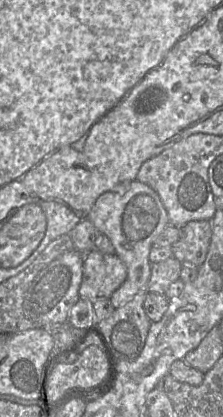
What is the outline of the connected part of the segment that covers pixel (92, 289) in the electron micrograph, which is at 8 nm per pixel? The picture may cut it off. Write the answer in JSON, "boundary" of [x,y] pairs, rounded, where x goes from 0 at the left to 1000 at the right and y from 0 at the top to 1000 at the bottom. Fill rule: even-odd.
{"boundary":[[[404,602],[377,609],[354,710],[413,727],[453,712],[493,717],[565,667],[570,640],[520,609]]]}

